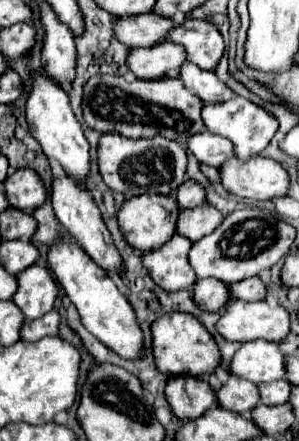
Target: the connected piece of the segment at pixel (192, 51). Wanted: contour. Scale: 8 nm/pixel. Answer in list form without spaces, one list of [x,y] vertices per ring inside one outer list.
[[[186,18],[168,32],[168,40],[184,46],[188,62],[200,66],[202,70],[214,70],[224,52],[222,34],[206,20]]]

